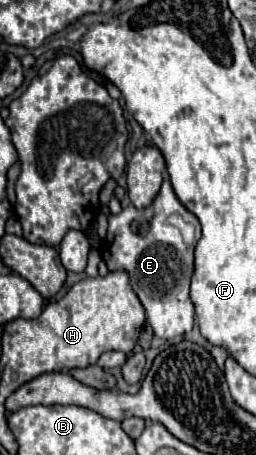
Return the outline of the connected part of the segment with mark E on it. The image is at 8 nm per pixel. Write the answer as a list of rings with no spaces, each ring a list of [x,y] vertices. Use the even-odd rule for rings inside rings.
[[[161,190],[161,194],[151,206],[137,210],[133,204],[129,204],[119,214],[111,214],[109,208],[103,206],[109,218],[109,228],[101,254],[111,272],[115,270],[129,272],[131,286],[147,312],[147,322],[151,324],[155,336],[171,340],[175,336],[187,334],[193,328],[193,306],[191,300],[187,298],[187,290],[193,274],[195,246],[185,244],[181,232],[165,222],[167,220],[167,210],[163,204],[165,196],[171,196],[171,192]],[[145,222],[149,222],[149,228],[143,228]]]

